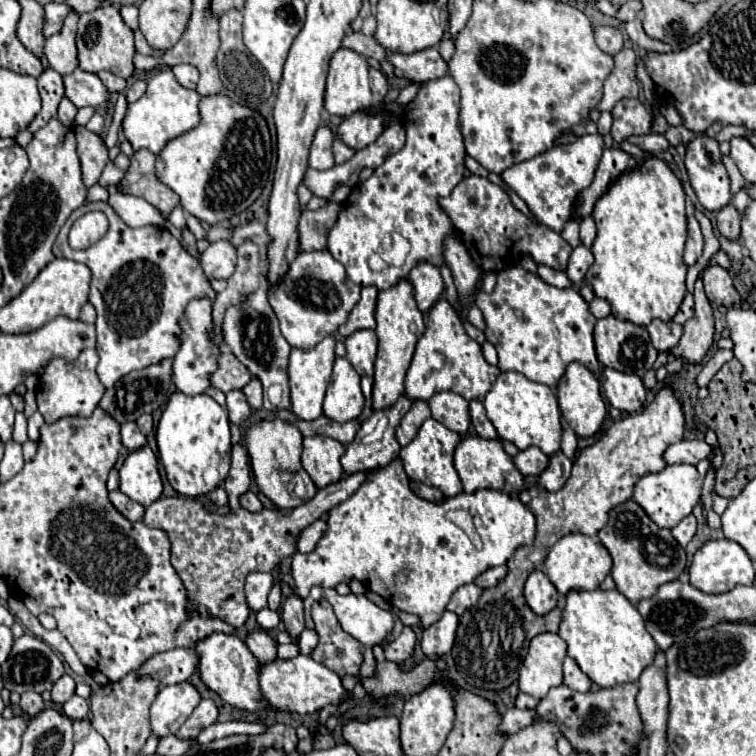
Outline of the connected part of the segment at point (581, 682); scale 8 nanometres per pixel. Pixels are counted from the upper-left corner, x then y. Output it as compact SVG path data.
M574 658L564 660L564 684L570 686L576 692L588 692L590 690L590 678L580 670Z

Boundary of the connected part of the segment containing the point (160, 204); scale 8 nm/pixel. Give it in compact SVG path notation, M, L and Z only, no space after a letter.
M148 150L134 152L130 156L130 168L118 182L118 190L122 194L132 194L148 200L164 216L168 216L178 204L178 196L154 176L154 160L156 156Z

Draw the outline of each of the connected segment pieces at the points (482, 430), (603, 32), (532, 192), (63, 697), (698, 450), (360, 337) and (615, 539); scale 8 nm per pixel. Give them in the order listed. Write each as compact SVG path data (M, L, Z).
M480 400L470 402L470 420L472 420L472 426L474 426L478 436L482 436L482 438L498 438L496 428L492 428L492 422L488 420L488 416L484 412L484 404Z
M598 26L594 30L594 38L596 38L598 48L602 52L608 52L610 56L614 56L616 52L620 52L620 48L624 48L624 38L622 38L622 32L618 28Z
M584 134L574 144L552 146L548 152L542 152L532 160L524 160L512 168L506 168L500 176L528 204L540 224L552 228L554 232L562 232L564 224L574 216L572 208L576 196L592 182L602 150L604 138L600 134Z
M64 674L52 686L52 702L56 706L62 706L70 696L74 696L74 680L68 674Z
M680 440L664 452L666 464L698 464L710 454L710 446L704 440Z
M360 330L346 338L346 358L360 376L372 376L378 338L374 330Z
M626 500L610 510L608 524L598 532L598 538L614 560L612 578L616 582L616 588L632 604L642 598L654 596L660 584L676 580L686 568L684 548L674 540L670 530L658 528L648 518L644 508L640 508L640 504L636 504L634 500Z

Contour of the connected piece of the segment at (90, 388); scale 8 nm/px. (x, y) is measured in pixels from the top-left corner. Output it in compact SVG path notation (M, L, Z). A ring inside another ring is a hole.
M84 350L72 362L60 358L60 356L50 360L50 364L46 366L46 372L42 374L42 378L38 380L38 386L36 386L38 412L44 416L46 424L54 424L56 420L68 418L68 416L92 416L94 408L98 406L98 402L106 390L96 376L96 364L98 364L96 350Z

